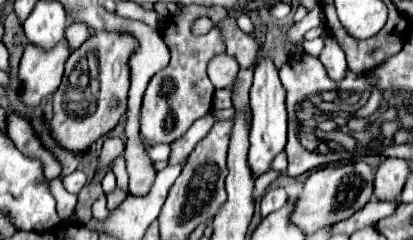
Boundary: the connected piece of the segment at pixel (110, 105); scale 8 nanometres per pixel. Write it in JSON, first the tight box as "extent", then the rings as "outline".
{"extent":[53,30,137,150],"outline":[[[97,30],[65,62],[63,80],[53,94],[53,138],[67,150],[87,150],[99,136],[113,130],[127,110],[129,58],[137,40],[127,32]]]}

